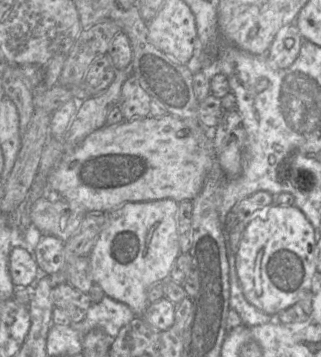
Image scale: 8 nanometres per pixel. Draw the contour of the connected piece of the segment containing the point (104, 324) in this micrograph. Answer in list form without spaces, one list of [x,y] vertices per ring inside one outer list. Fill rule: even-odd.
[[[105,295],[100,302],[89,307],[80,323],[70,326],[74,326],[82,336],[92,329],[100,328],[107,335],[115,338],[119,330],[135,317],[126,304]]]

